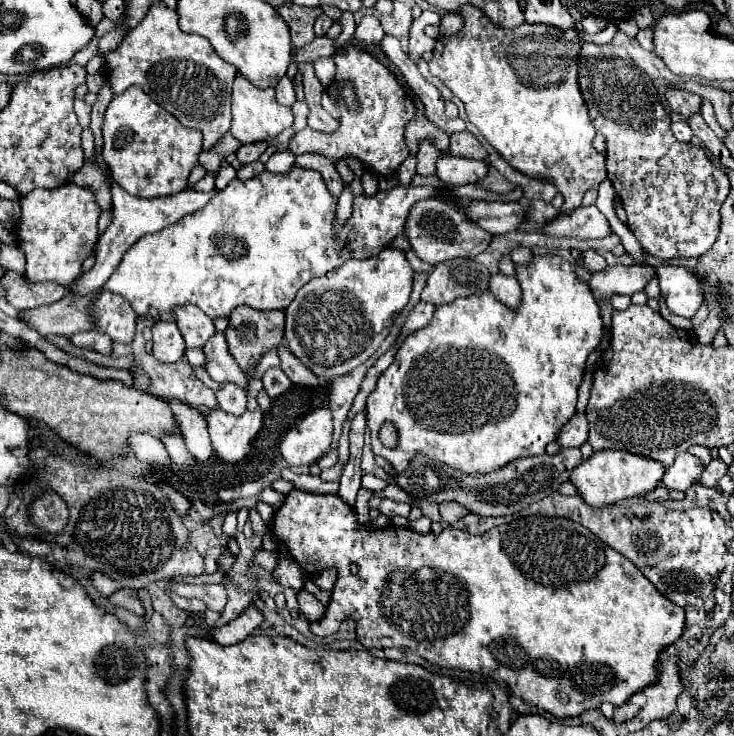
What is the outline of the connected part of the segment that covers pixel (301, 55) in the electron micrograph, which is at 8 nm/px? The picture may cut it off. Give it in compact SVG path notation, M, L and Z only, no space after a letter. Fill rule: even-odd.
M316 37L304 49L298 49L296 61L302 63L302 61L316 61L316 59L334 59L336 53L338 53L338 47L336 47L334 39L330 39L330 37Z

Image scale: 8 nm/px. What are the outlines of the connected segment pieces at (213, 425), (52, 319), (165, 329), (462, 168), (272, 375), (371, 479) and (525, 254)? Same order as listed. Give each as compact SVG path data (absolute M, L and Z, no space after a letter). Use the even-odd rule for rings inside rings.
M222 409L212 411L208 417L208 431L212 439L214 455L228 465L242 461L250 449L256 433L262 425L262 411L246 411L240 417L232 417Z
M66 295L60 301L46 305L46 307L36 307L20 313L20 321L32 329L36 329L40 335L76 335L80 331L90 331L94 323L90 323L90 315L86 307L90 305L90 295L88 297L76 297L76 295Z
M160 321L152 327L154 333L154 347L152 347L152 355L156 361L162 363L172 363L178 361L184 355L184 339L176 327L176 323L170 321Z
M448 149L440 151L440 157L436 161L436 175L440 181L450 183L454 187L476 183L486 175L488 167L484 161L474 161L462 157L454 157Z
M274 367L274 369L268 369L262 377L262 383L264 383L264 391L270 399L274 399L282 393L288 391L288 387L292 385L290 379L286 377L284 371L280 367Z
M364 475L361 480L361 486L364 489L379 492L388 486L386 480L378 479L373 475Z
M518 247L514 253L512 253L512 261L516 263L516 265L528 265L528 263L532 263L532 251L528 249L528 247Z

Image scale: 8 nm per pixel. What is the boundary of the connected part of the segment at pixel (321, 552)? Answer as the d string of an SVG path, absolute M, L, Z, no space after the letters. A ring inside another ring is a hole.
M292 489L286 495L282 507L274 513L272 533L274 533L274 539L284 545L284 549L288 551L292 561L298 563L300 569L306 571L308 575L316 575L324 569L338 571L336 583L332 589L332 597L328 603L328 613L320 621L310 623L310 631L314 635L320 635L320 637L332 635L338 631L338 625L344 619L354 619L358 641L366 649L388 649L388 647L410 649L438 667L452 667L452 669L482 673L486 677L502 681L506 685L506 689L512 695L520 697L524 703L540 707L560 719L576 717L588 709L598 709L604 701L608 701L612 705L622 705L622 703L626 703L626 699L632 693L654 683L658 679L656 669L654 669L656 661L658 661L658 653L664 647L672 645L682 635L682 629L684 629L684 609L682 607L678 607L672 601L668 601L666 597L662 597L654 589L654 585L640 573L640 569L634 567L626 557L622 557L620 553L610 549L602 539L598 539L586 527L582 527L580 523L574 523L570 519L542 517L542 515L540 517L524 517L524 519L516 519L508 525L498 525L498 527L486 531L484 535L470 535L468 531L460 531L454 527L446 527L440 535L436 535L432 531L416 533L412 529L402 529L402 527L394 527L394 525L388 525L384 529L368 529L366 525L358 523L354 509L346 501L342 501L338 495L316 495L316 493ZM350 563L358 565L356 575L348 573Z

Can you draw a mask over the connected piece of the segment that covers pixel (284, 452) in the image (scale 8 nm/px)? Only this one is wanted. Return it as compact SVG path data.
M320 407L304 417L280 441L280 455L290 467L316 463L332 443L332 411Z

